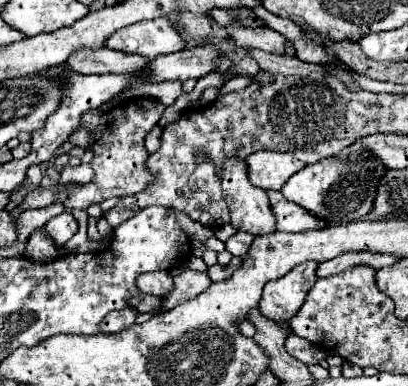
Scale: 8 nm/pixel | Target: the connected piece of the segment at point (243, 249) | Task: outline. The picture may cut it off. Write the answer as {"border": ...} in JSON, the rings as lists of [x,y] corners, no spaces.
{"border":[[[237,232],[233,234],[225,244],[227,244],[227,250],[233,254],[233,256],[245,256],[249,252],[249,246],[253,242],[253,234],[245,234],[245,232]]]}

